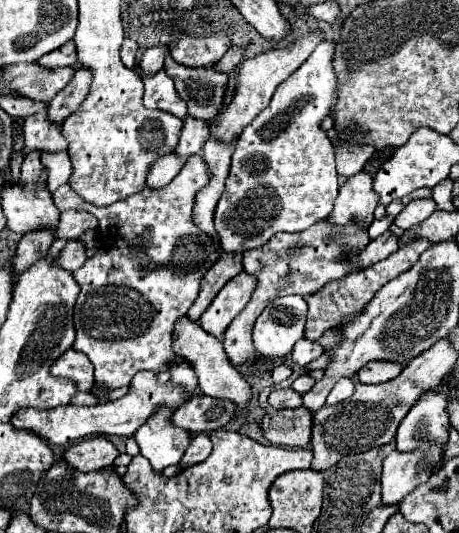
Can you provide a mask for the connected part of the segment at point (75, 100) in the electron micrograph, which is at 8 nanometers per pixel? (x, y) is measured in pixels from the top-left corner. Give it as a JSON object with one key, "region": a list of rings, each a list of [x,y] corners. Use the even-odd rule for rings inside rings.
{"region":[[[77,65],[69,85],[61,89],[61,93],[57,93],[57,97],[49,103],[49,109],[47,109],[49,119],[55,123],[63,123],[81,105],[81,101],[89,91],[89,85],[91,85],[89,69],[85,69],[83,65]]]}

